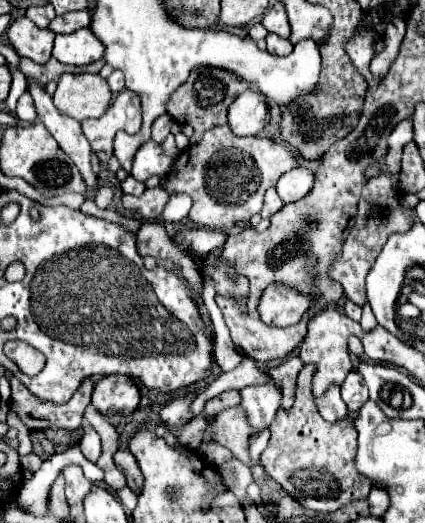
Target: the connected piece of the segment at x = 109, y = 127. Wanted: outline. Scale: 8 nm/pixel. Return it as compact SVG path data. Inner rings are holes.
M122 90L108 106L104 116L82 122L84 136L88 138L92 150L98 154L100 160L110 158L112 140L118 130L138 132L140 126L142 126L140 96L134 94L132 90Z

